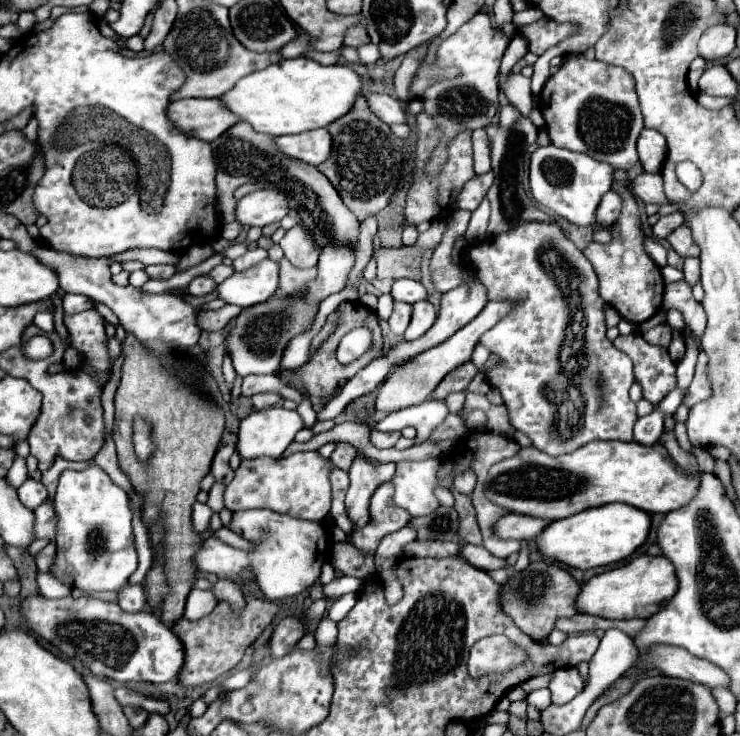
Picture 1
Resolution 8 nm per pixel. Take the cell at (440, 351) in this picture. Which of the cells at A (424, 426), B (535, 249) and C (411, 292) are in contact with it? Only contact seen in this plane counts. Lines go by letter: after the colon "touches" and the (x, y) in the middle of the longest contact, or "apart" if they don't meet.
A: touches (409, 405)
B: touches (504, 317)
C: apart

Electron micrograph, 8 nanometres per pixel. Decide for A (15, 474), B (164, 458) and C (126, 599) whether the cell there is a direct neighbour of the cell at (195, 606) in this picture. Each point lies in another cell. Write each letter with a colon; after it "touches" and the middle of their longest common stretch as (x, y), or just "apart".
A: apart
B: touches (186, 601)
C: apart

